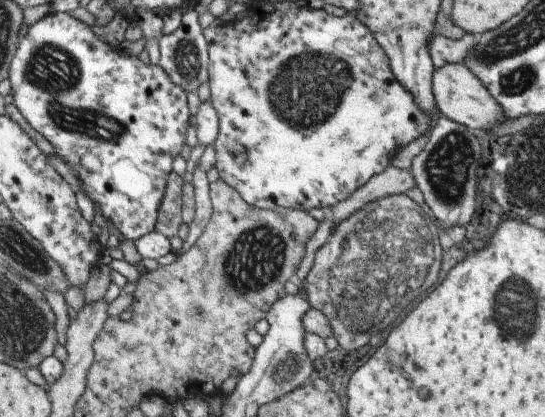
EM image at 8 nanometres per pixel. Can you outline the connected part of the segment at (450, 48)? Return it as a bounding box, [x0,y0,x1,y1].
[428,33,477,70]

